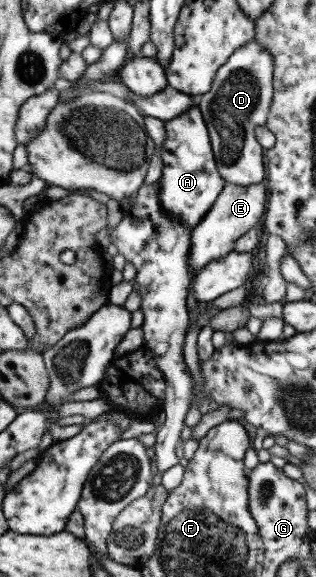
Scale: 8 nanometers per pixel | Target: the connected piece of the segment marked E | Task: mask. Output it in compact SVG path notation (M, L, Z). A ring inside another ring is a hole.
M265 181L251 186L239 186L226 183L223 190L219 193L217 200L212 204L209 212L200 221L200 224L192 230L192 259L190 260L191 279L187 294L187 310L189 314L196 311L197 300L194 295L194 279L197 274L209 264L211 260L218 260L225 256L229 251L233 251L234 242L240 236L247 233L251 228L262 223L267 202L267 191Z

